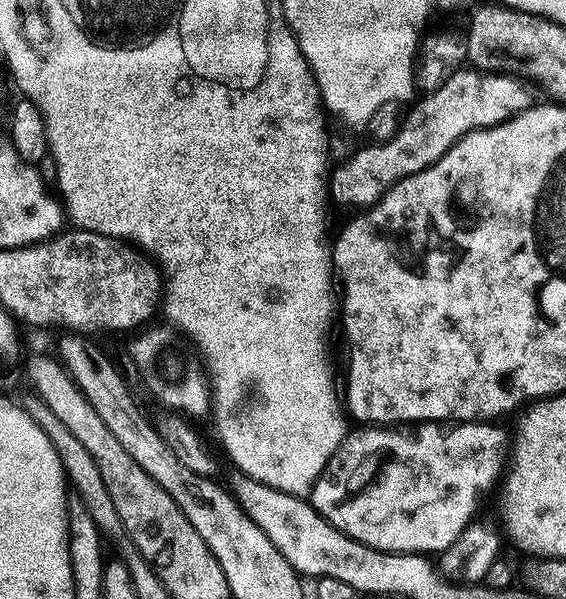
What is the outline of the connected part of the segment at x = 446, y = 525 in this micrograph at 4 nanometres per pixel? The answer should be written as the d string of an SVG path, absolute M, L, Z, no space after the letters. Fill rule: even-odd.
M420 421L415 426L368 425L360 429L364 431L349 430L312 487L311 505L330 525L376 550L441 553L473 522L480 491L505 470L504 431L496 425L473 421L443 431L435 422Z

